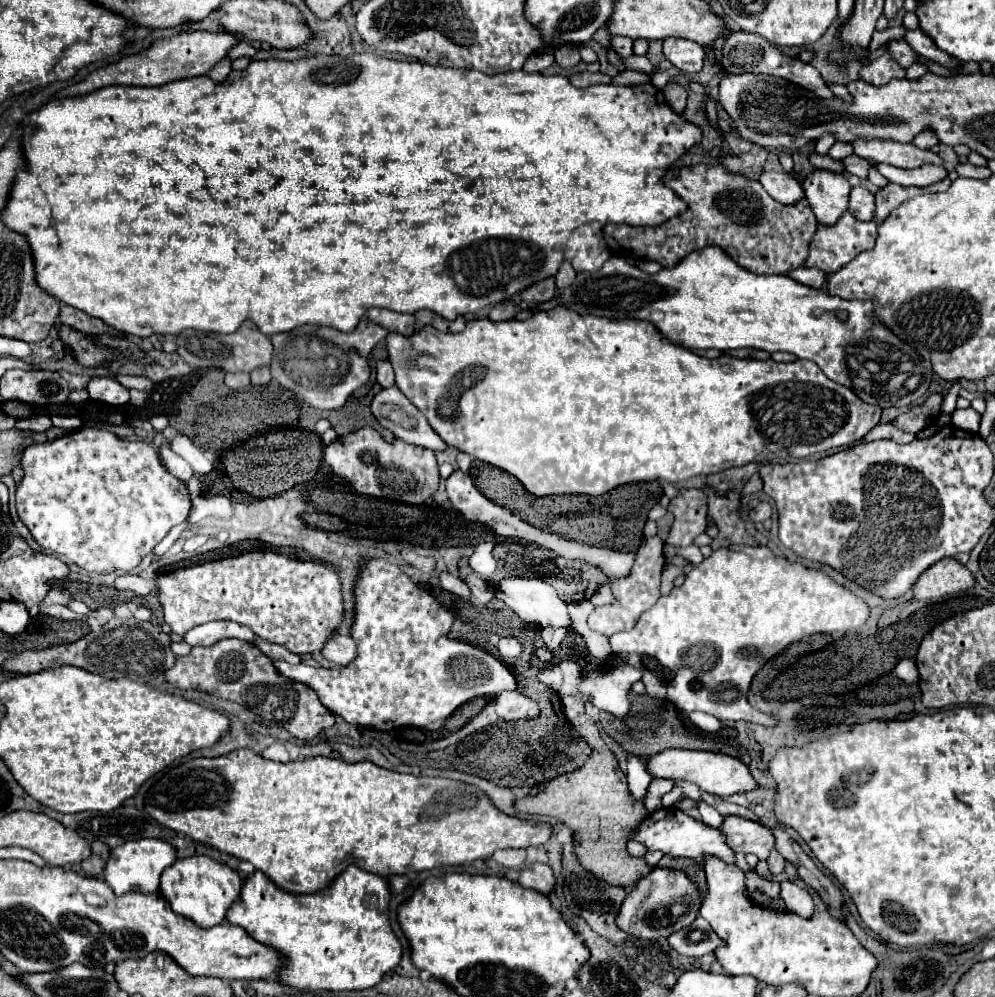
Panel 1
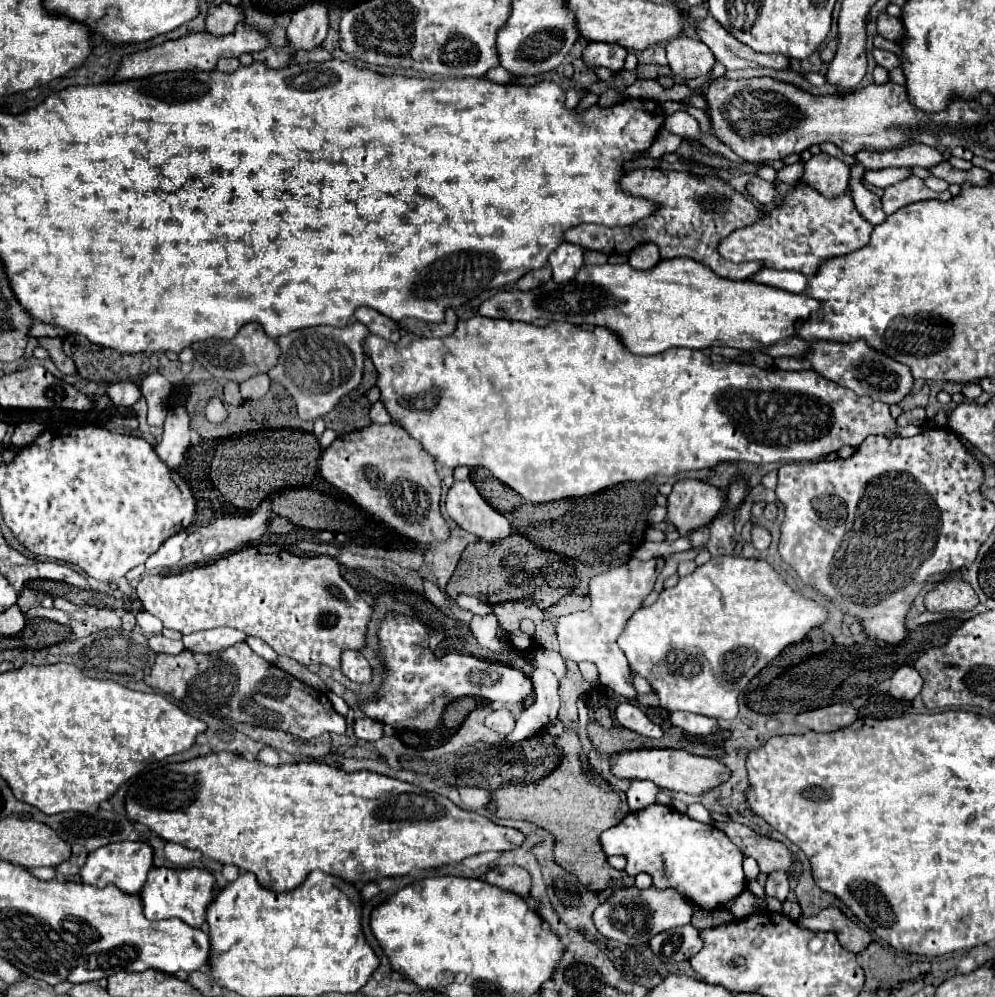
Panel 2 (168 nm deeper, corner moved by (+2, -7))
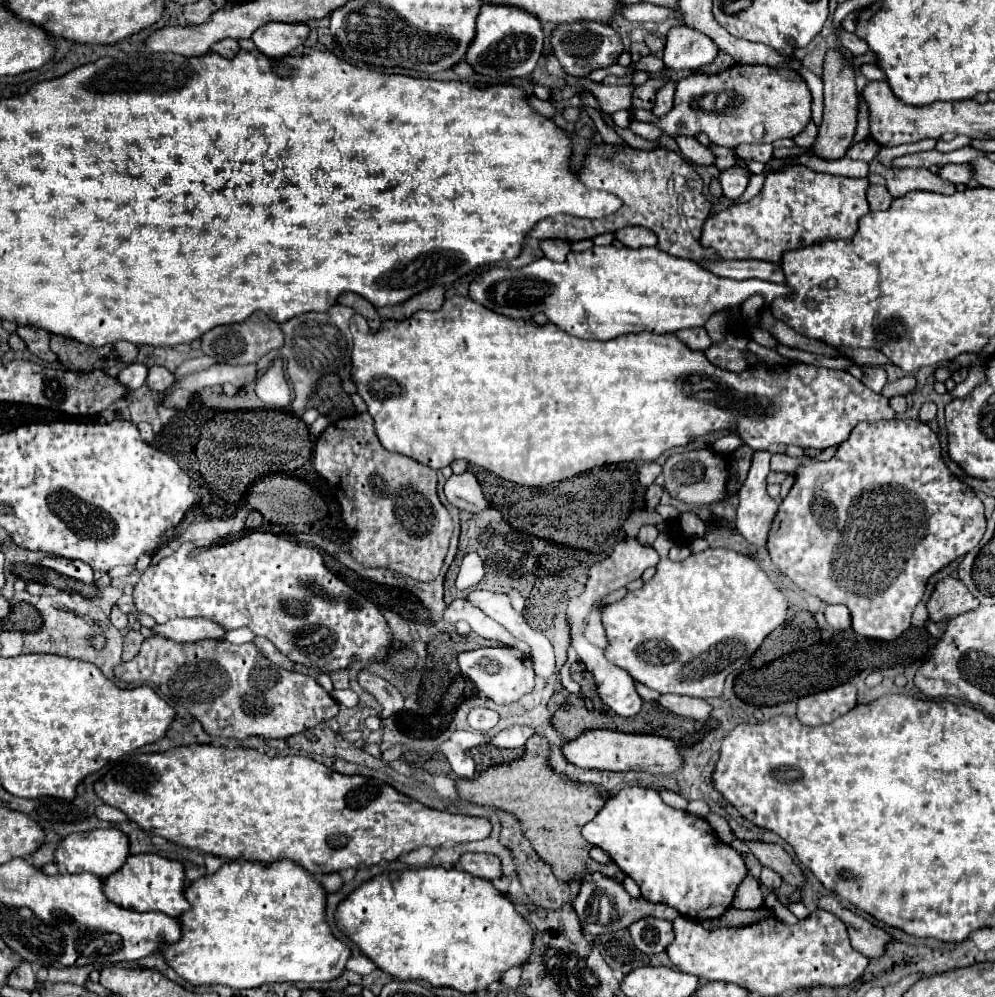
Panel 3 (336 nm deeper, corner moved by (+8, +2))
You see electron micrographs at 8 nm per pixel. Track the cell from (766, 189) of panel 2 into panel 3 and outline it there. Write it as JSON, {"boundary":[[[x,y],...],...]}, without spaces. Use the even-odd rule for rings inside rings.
{"boundary":[[[730,167],[726,171],[720,173],[720,183],[722,183],[722,191],[728,199],[738,199],[742,197],[742,193],[746,191],[748,187],[748,181],[750,181],[750,171],[744,169],[744,167]]]}

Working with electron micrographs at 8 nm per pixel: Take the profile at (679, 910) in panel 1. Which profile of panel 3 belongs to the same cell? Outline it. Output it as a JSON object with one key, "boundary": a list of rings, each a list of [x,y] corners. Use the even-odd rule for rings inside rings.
{"boundary":[[[602,877],[600,881],[584,883],[582,889],[580,889],[580,893],[574,899],[574,909],[578,913],[578,919],[582,923],[582,929],[586,933],[592,933],[592,935],[614,933],[614,931],[628,929],[634,921],[638,921],[642,917],[658,917],[658,919],[674,921],[680,915],[670,905],[652,903],[652,901],[646,901],[644,897],[630,897],[628,891],[624,889],[624,885],[618,883],[618,881],[614,881],[614,879],[610,879],[610,877]]]}

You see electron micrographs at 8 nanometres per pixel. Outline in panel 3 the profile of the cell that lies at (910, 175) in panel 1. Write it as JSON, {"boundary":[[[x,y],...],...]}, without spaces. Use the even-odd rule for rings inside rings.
{"boundary":[[[964,163],[964,165],[942,165],[938,171],[938,177],[944,177],[946,181],[952,181],[952,183],[968,183],[972,179],[970,165],[968,163]]]}

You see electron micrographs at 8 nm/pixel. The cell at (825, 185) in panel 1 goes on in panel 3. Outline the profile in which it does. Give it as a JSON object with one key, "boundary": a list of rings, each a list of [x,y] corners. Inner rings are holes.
{"boundary":[[[828,49],[824,57],[824,121],[820,125],[818,137],[810,151],[824,159],[842,159],[852,143],[856,129],[856,113],[858,113],[858,91],[854,79],[854,67],[838,49]]]}

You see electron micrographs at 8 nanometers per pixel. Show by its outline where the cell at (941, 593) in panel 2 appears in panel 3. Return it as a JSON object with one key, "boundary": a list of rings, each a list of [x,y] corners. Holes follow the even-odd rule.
{"boundary":[[[946,577],[936,583],[926,607],[932,621],[944,621],[976,609],[978,599],[968,591],[968,587],[960,579]]]}

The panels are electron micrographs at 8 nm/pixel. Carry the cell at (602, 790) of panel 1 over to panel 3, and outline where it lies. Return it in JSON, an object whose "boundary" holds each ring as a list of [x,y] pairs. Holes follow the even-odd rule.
{"boundary":[[[536,735],[534,745],[526,743],[526,755],[520,761],[490,767],[476,779],[458,779],[456,787],[462,801],[476,805],[492,805],[502,811],[514,813],[524,829],[524,835],[532,843],[534,851],[552,865],[554,875],[560,881],[580,879],[584,873],[592,873],[594,863],[590,859],[588,841],[582,839],[580,829],[592,821],[608,801],[604,791],[594,785],[564,779],[548,765],[548,739]]]}

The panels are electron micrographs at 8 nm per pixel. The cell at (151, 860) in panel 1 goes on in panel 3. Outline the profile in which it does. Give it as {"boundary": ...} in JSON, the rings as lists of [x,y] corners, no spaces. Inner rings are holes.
{"boundary":[[[116,827],[94,829],[88,833],[68,835],[56,849],[56,863],[66,867],[68,873],[94,873],[98,877],[110,877],[122,869],[130,855],[130,839]]]}

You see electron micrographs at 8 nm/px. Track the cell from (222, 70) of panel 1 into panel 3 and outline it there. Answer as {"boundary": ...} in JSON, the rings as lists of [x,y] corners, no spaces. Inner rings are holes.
{"boundary":[[[226,39],[226,41],[220,41],[220,43],[212,45],[212,51],[218,53],[218,55],[222,55],[222,57],[228,57],[230,59],[230,57],[234,57],[240,51],[240,47],[238,47],[238,41]]]}

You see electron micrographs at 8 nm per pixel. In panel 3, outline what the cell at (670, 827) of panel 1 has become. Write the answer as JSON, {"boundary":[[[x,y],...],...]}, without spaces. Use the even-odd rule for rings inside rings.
{"boundary":[[[642,785],[624,787],[610,797],[604,809],[584,825],[582,835],[594,847],[604,849],[636,881],[644,899],[672,905],[694,921],[720,917],[746,875],[740,853],[720,843],[706,819],[668,807],[654,789]]]}

